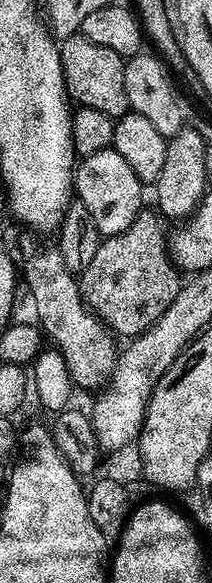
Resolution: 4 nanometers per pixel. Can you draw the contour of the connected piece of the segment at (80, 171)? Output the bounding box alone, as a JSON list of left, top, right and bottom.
[74,148,145,237]

